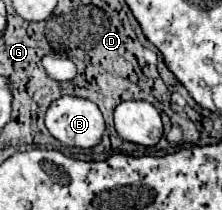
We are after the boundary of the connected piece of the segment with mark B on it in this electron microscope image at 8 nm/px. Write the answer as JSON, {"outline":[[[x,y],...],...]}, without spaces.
{"outline":[[[60,97],[46,113],[46,127],[66,147],[92,149],[102,141],[106,123],[96,103],[80,97]]]}

